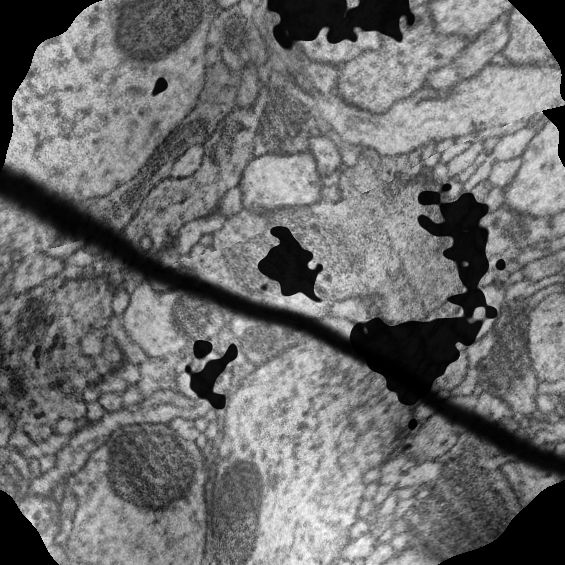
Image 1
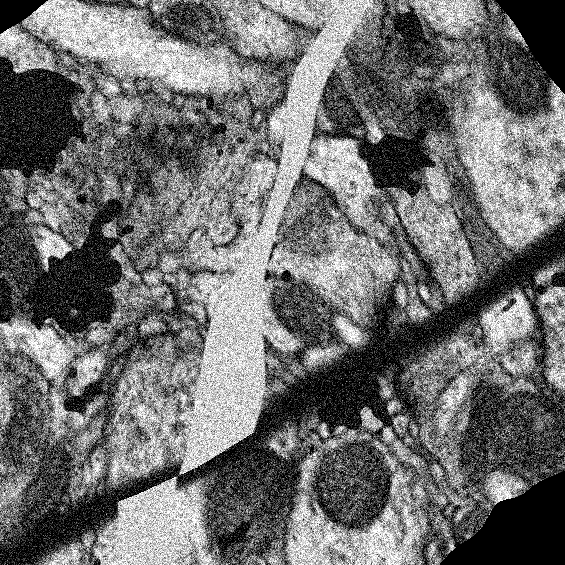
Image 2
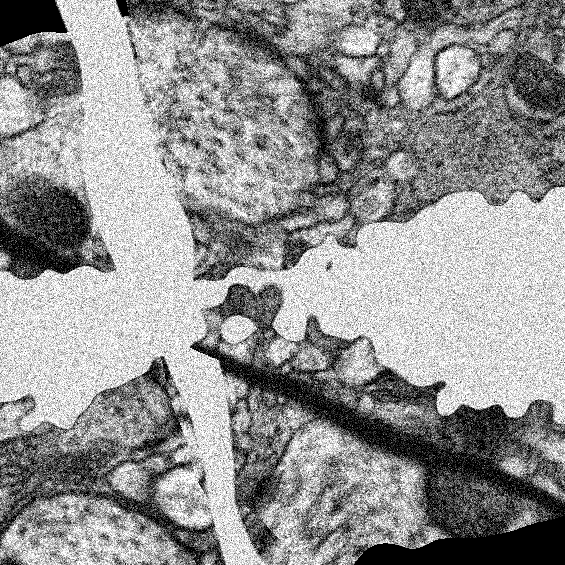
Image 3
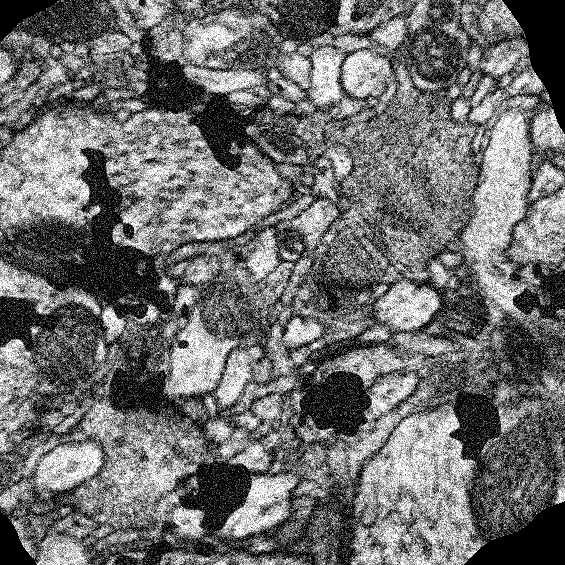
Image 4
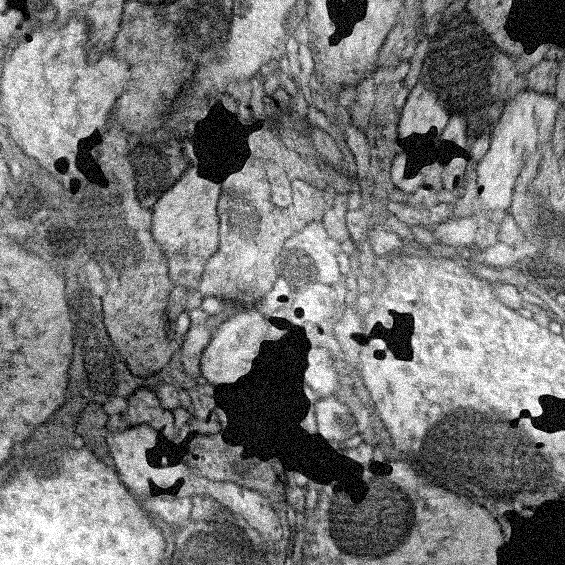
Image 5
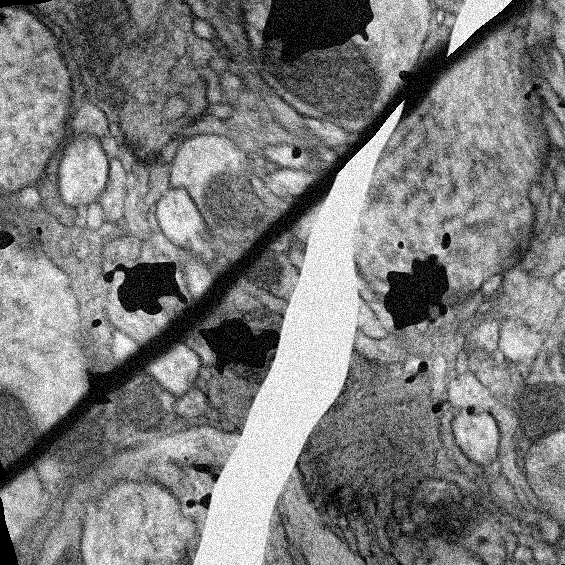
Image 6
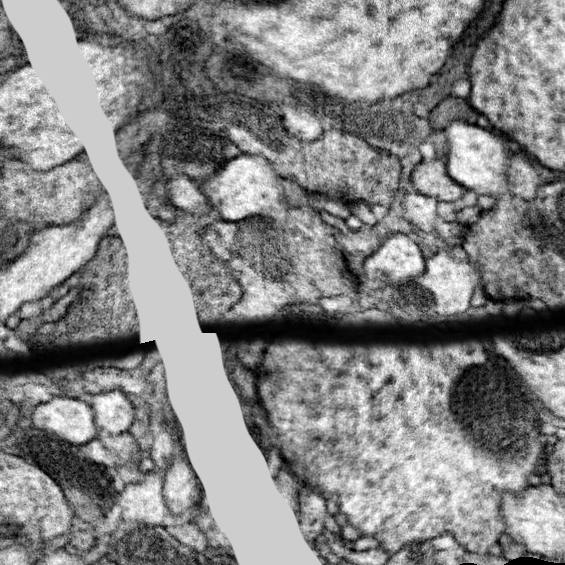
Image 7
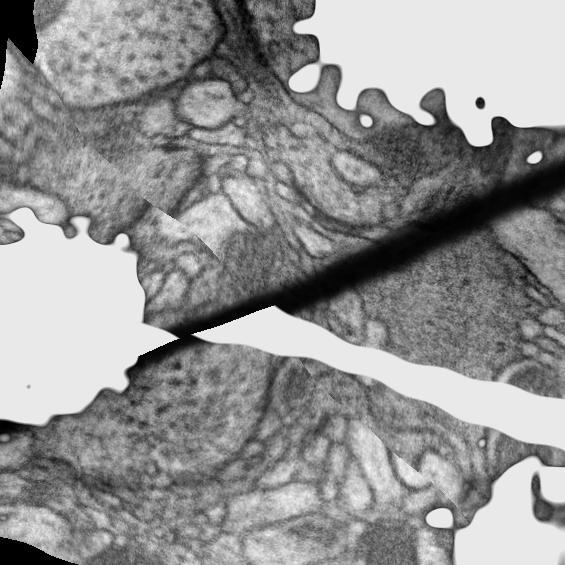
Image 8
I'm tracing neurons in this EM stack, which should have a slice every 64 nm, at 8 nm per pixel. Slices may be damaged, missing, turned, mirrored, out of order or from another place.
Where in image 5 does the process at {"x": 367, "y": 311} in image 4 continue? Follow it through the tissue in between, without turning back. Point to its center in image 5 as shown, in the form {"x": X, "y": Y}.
{"x": 252, "y": 227}

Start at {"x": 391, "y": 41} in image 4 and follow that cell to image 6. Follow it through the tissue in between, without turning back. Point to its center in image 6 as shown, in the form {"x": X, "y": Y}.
{"x": 501, "y": 489}

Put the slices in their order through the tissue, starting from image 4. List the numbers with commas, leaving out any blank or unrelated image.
4, 8, 3, 6, 1, 7, 2, 5

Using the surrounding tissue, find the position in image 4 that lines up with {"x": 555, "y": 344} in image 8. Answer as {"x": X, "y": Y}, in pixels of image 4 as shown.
{"x": 474, "y": 87}

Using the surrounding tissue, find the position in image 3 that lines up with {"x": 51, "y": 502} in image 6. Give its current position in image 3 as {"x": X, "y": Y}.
{"x": 543, "y": 474}

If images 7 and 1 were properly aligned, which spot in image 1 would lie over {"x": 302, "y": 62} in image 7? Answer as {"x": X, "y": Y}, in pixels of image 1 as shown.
{"x": 162, "y": 113}

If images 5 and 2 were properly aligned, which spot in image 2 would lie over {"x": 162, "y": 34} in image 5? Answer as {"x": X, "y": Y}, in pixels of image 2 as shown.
{"x": 230, "y": 5}

